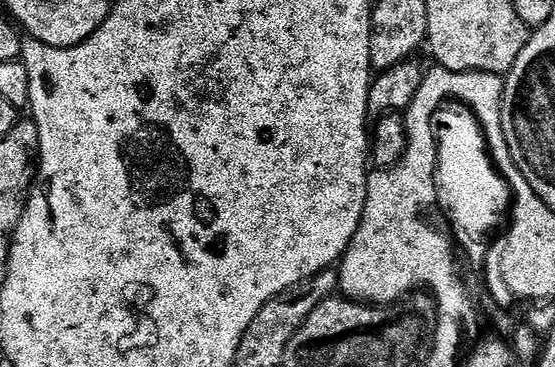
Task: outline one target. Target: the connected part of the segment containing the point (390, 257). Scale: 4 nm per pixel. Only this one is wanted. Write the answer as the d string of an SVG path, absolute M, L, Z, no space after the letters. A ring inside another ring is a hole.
M392 169L373 174L367 179L365 207L357 231L339 260L340 294L359 303L380 305L394 303L420 285L433 290L435 303L461 303L455 278L459 263L448 259L445 239L437 239L419 218L425 203L433 199L429 175L396 175Z

